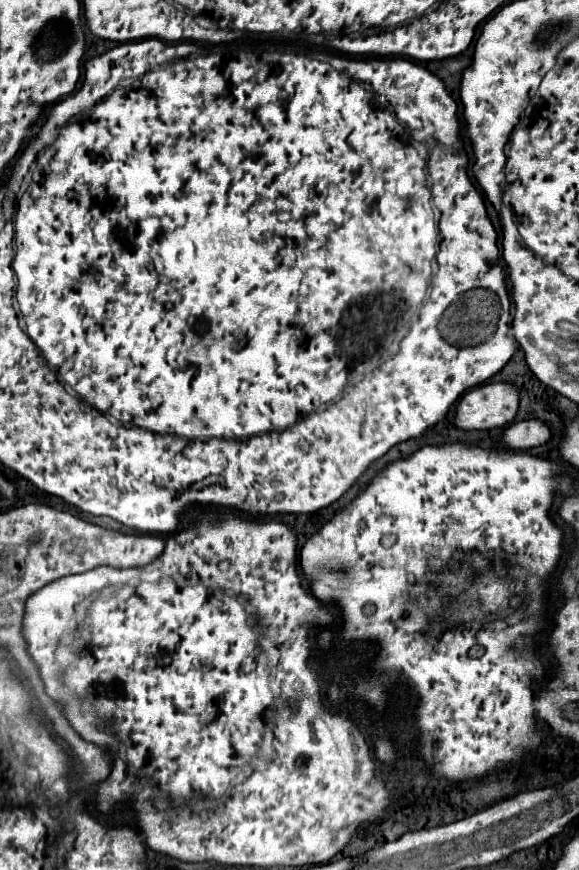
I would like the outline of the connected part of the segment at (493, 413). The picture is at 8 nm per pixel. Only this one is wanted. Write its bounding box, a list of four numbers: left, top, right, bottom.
[456,382,520,430]

